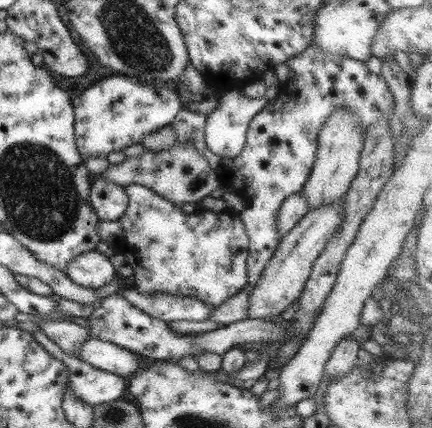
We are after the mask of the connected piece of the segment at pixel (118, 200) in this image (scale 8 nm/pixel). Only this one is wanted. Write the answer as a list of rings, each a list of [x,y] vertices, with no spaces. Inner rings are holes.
[[[100,176],[92,178],[88,199],[99,221],[118,220],[128,205],[123,186],[103,180]]]

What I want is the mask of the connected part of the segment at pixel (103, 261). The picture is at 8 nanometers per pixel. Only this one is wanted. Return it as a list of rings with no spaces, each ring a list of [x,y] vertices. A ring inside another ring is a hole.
[[[96,250],[72,258],[65,273],[72,283],[88,289],[101,288],[117,275],[109,259]]]

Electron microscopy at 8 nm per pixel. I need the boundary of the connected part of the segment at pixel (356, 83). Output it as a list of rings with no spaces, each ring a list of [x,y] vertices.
[[[313,40],[307,45],[305,51],[289,59],[284,64],[290,71],[289,79],[285,82],[285,86],[287,86],[285,94],[282,94],[279,90],[273,93],[271,99],[263,107],[263,112],[253,116],[246,131],[243,148],[235,158],[217,157],[207,150],[206,144],[203,144],[203,126],[205,127],[205,121],[207,121],[205,114],[181,110],[169,124],[171,130],[175,133],[176,142],[191,143],[195,150],[200,155],[203,155],[203,158],[207,159],[208,165],[213,168],[213,172],[218,176],[219,185],[234,189],[246,205],[246,208],[237,213],[237,215],[242,220],[248,236],[248,255],[246,258],[248,288],[251,288],[257,282],[264,264],[276,249],[279,238],[275,223],[275,213],[279,205],[287,197],[299,193],[303,189],[315,160],[318,133],[321,125],[327,121],[327,117],[337,109],[351,109],[355,119],[357,119],[357,129],[361,131],[363,138],[367,131],[371,129],[371,125],[375,125],[379,121],[394,120],[393,96],[391,96],[384,80],[379,75],[376,76],[368,72],[365,64],[349,58],[337,57],[337,55],[331,57],[331,55],[323,53],[321,49],[317,49],[317,45],[313,43]]]

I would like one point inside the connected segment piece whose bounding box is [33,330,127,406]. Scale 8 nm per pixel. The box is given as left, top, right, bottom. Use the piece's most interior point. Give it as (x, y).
(93, 386)

